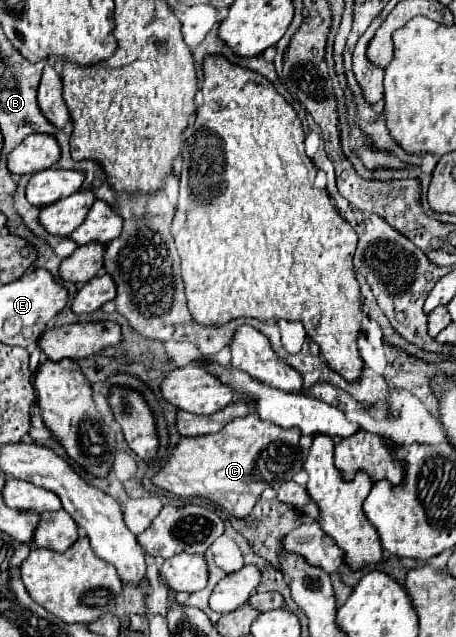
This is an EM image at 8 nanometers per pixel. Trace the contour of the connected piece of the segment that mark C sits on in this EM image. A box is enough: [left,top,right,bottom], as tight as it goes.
[153,414,303,518]

